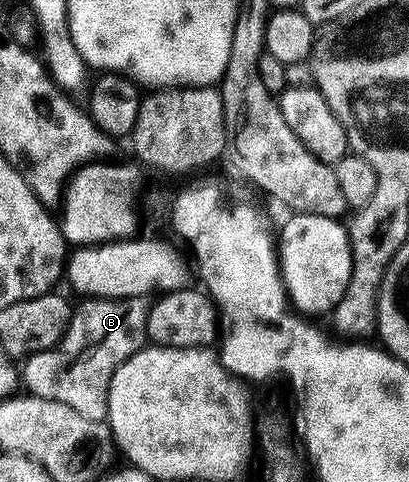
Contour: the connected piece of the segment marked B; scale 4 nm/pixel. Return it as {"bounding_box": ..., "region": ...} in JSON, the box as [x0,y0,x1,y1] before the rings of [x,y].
{"bounding_box":[20,296,151,421],"region":[[[87,296],[79,305],[73,306],[70,322],[57,345],[48,351],[25,358],[20,369],[20,377],[31,394],[44,399],[52,399],[80,411],[84,419],[106,421],[108,418],[108,391],[112,375],[132,355],[136,355],[147,344],[146,320],[150,314],[151,302],[145,296]]]}

